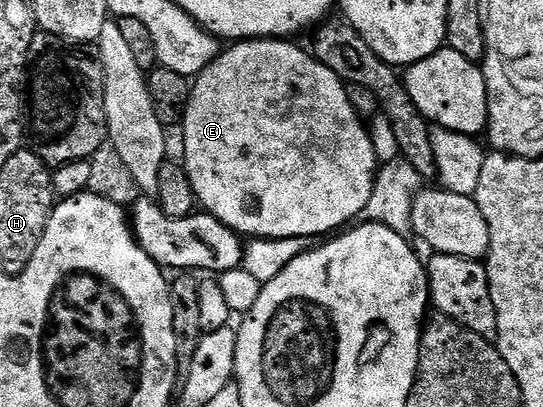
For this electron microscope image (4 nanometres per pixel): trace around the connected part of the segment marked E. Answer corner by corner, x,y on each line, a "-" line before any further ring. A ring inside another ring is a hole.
269,38
266,40
242,40
217,55
214,62
206,66
199,76
195,77
188,93
188,105
184,108
182,129
184,128
184,158
182,165
188,173
190,186
195,196
195,203
209,216
218,218
218,222
244,238
277,240
278,238
298,238
311,236
324,238
345,226
351,225
357,218
363,217
364,207
370,202
370,194
374,190
378,159
376,160
376,144
367,132
365,121
350,106
348,89
343,80
334,74
322,62
318,62
311,51
299,48
288,38

